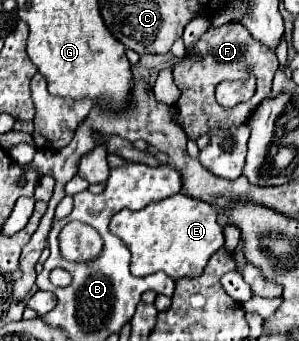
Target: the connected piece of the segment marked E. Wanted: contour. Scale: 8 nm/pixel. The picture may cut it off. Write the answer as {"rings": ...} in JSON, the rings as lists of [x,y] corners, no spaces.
{"rings":[[[177,194],[151,202],[137,212],[121,210],[113,216],[109,228],[131,250],[131,274],[147,276],[163,270],[173,280],[179,280],[183,276],[199,276],[209,258],[223,246],[225,238],[217,216],[219,210],[215,206],[187,194]]]}

